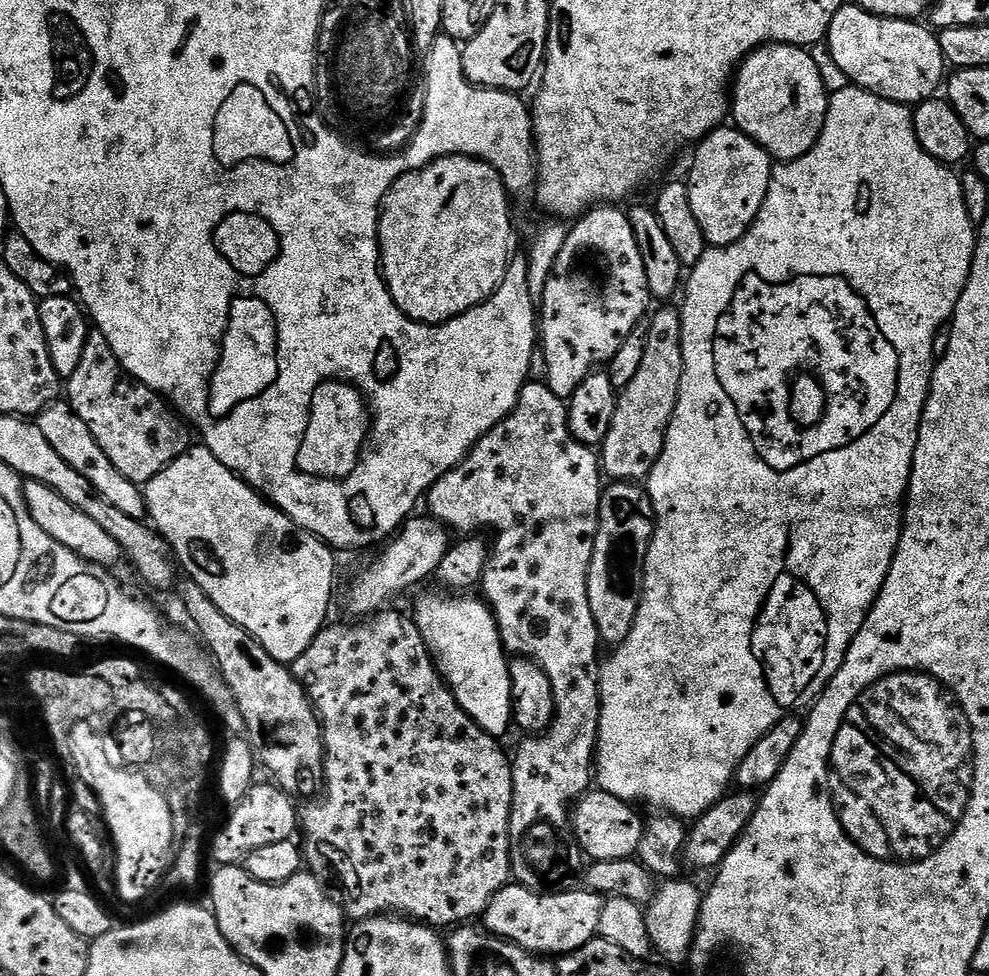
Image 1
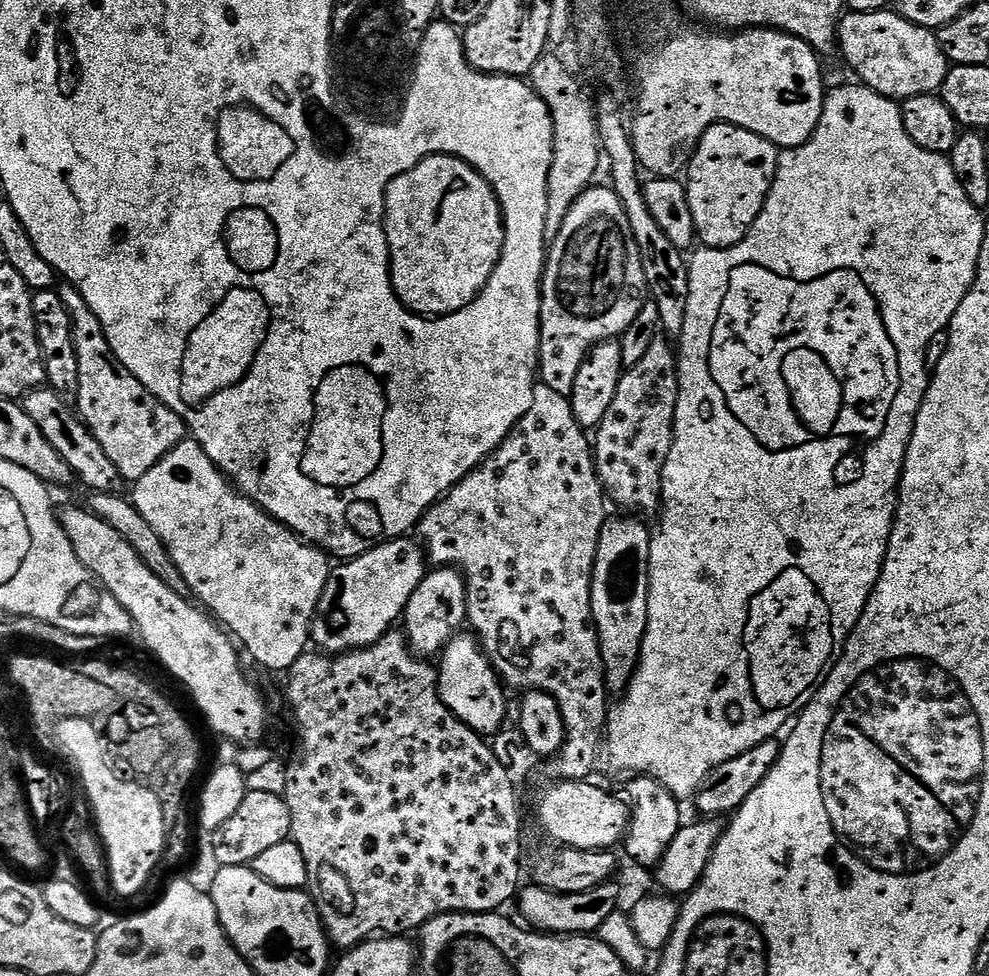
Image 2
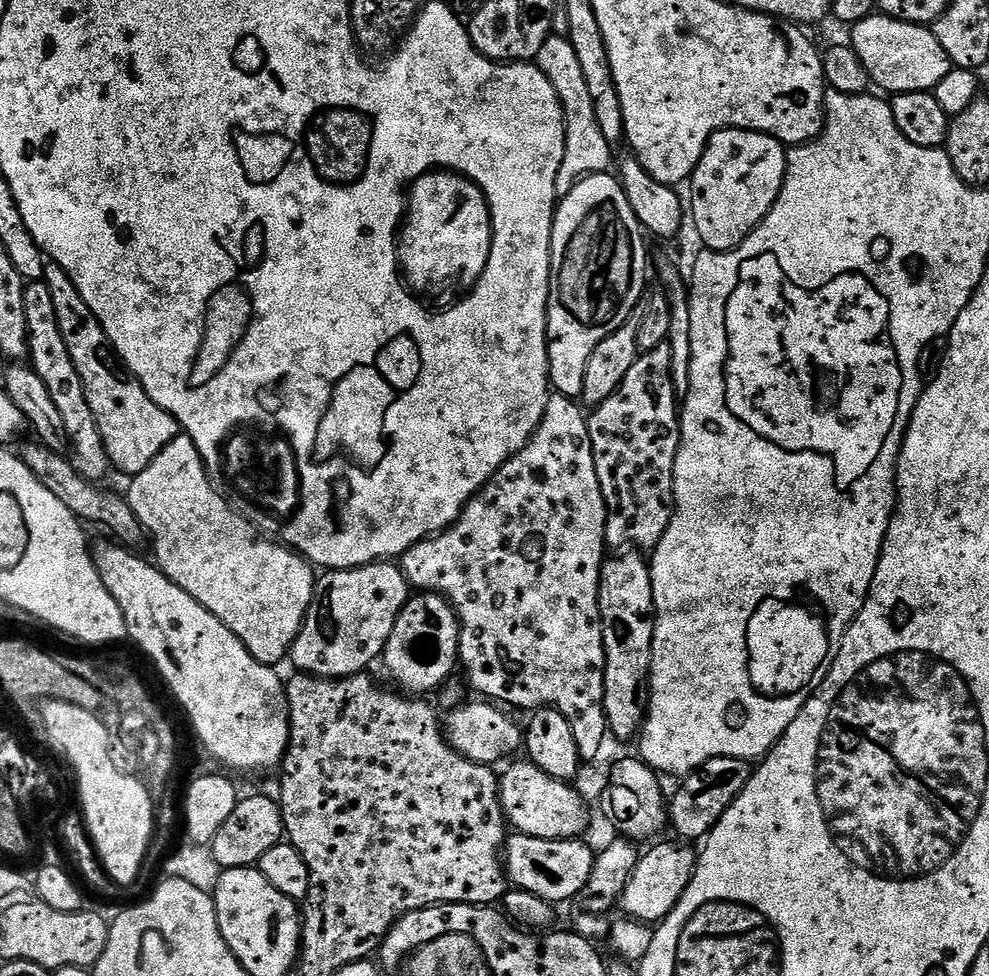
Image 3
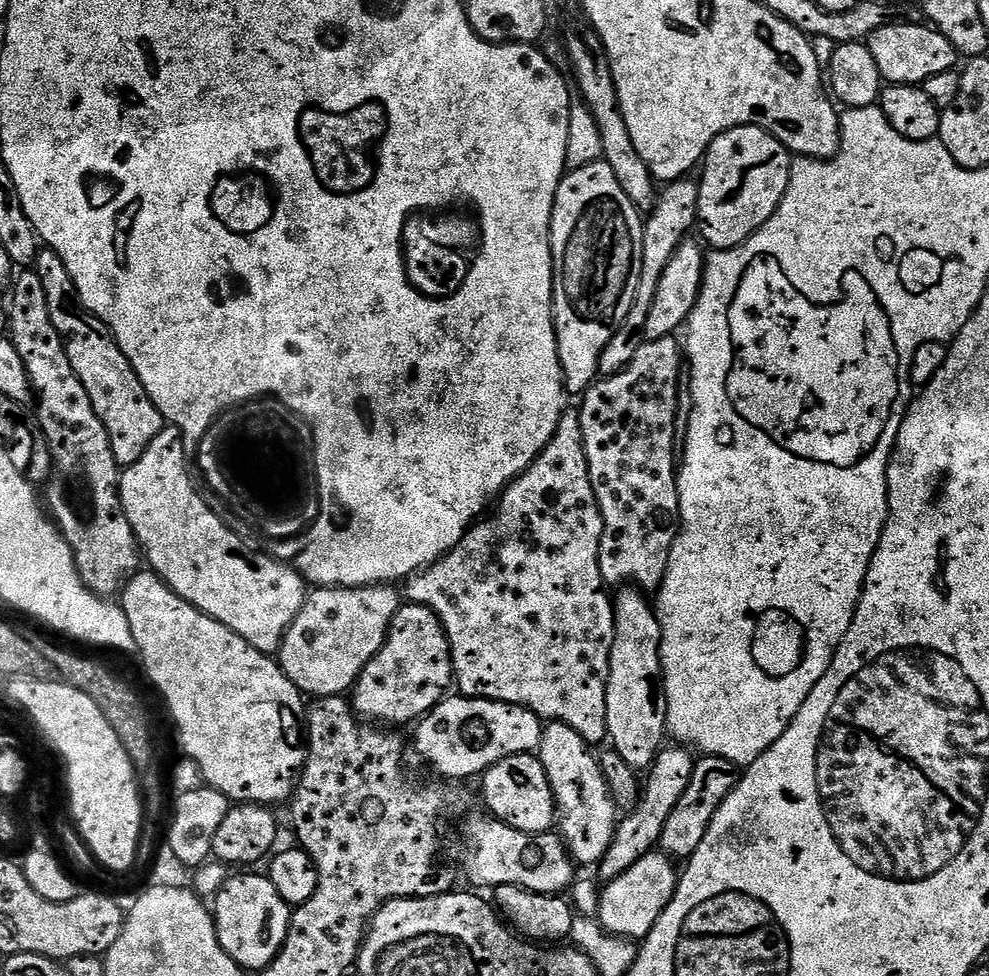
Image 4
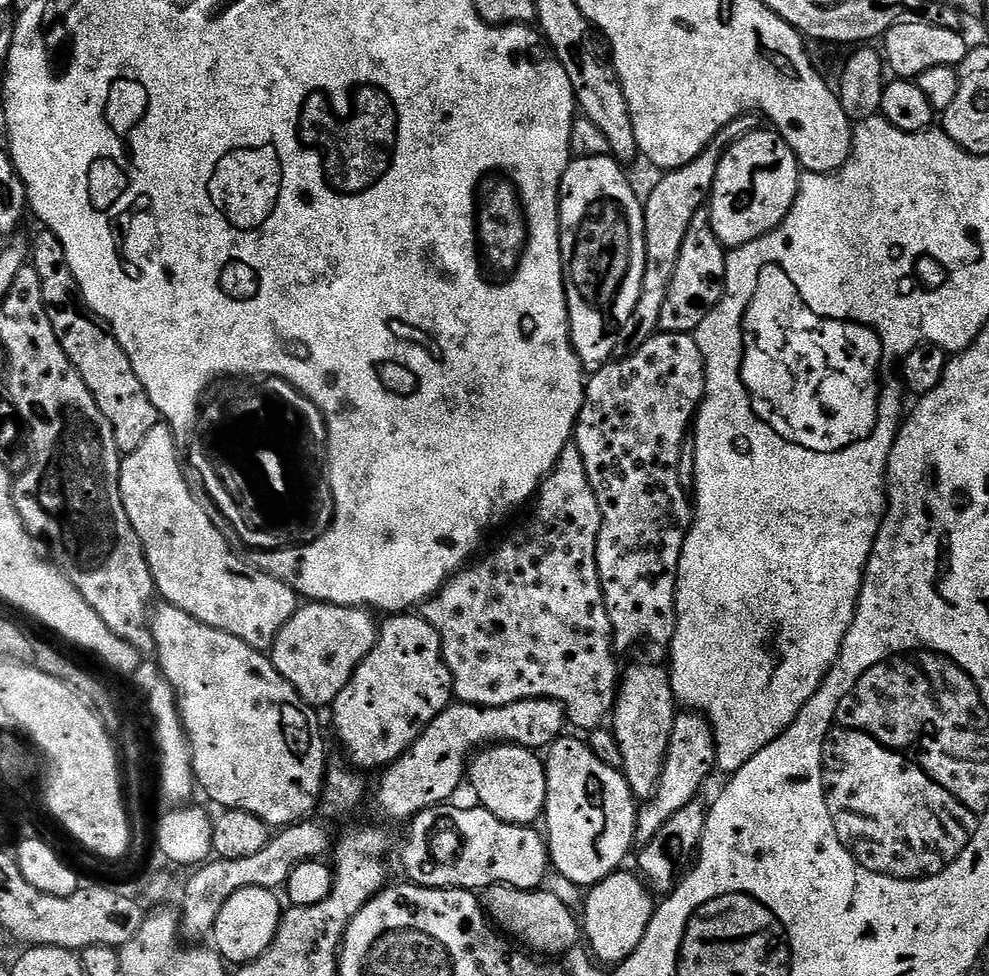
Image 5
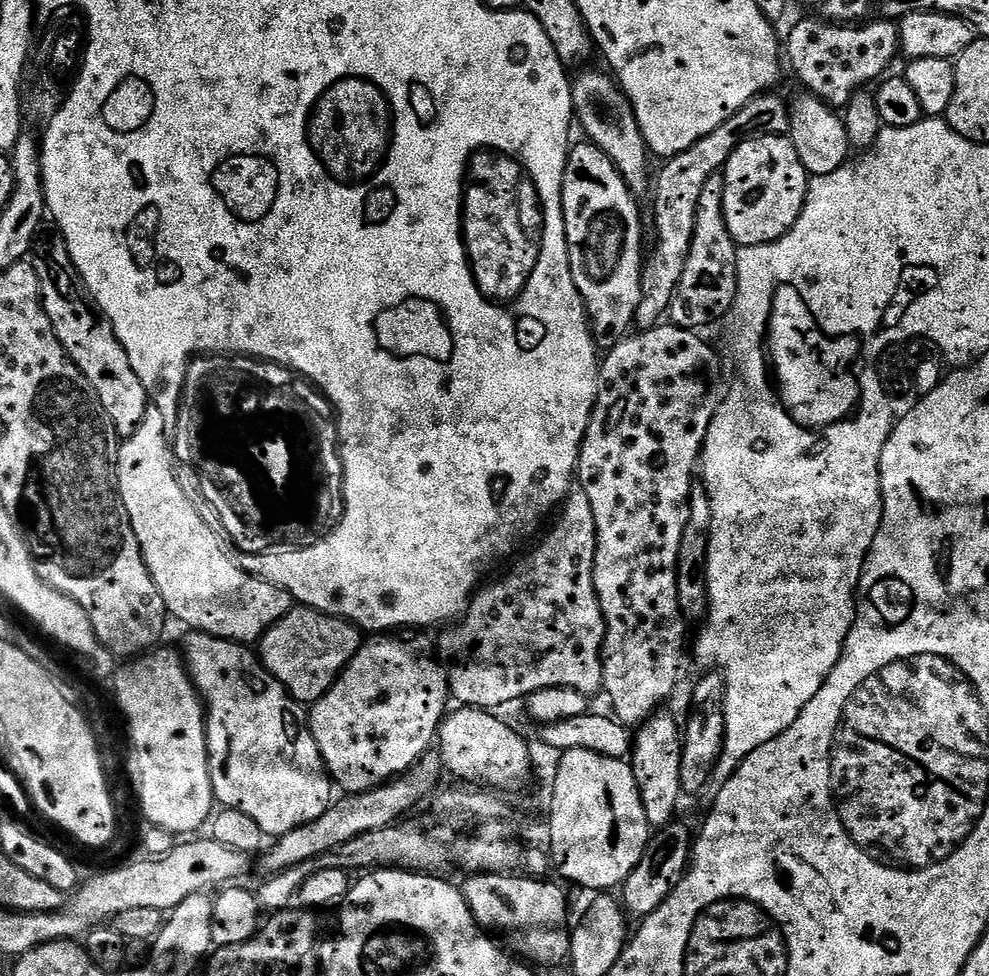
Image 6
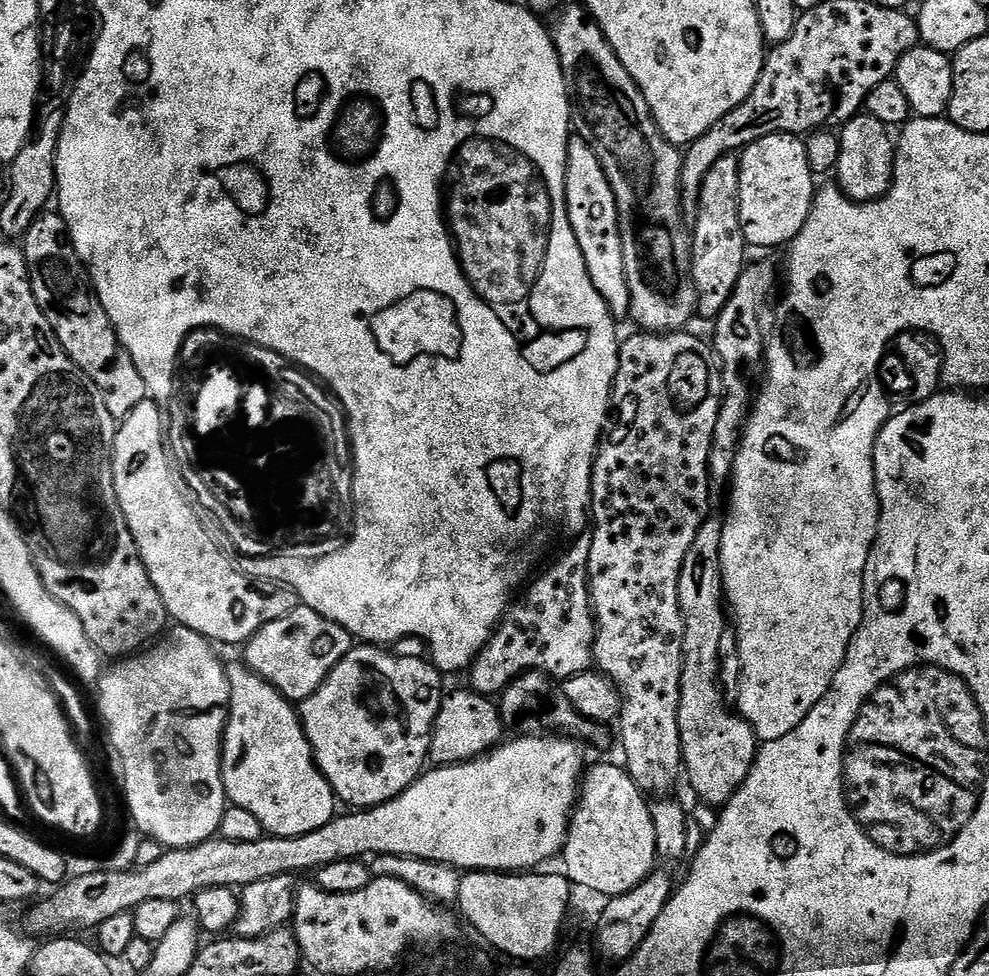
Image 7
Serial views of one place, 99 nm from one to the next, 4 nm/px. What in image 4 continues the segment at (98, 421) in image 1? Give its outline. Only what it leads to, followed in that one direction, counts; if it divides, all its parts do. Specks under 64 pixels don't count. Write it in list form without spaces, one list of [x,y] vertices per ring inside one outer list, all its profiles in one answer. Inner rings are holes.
[[[44,246],[36,258],[34,271],[42,278],[42,287],[46,289],[46,306],[50,310],[50,322],[54,322],[54,330],[64,343],[66,358],[70,358],[70,366],[74,366],[74,374],[86,386],[86,394],[90,394],[90,406],[94,406],[94,414],[102,418],[102,426],[106,426],[106,434],[110,438],[110,450],[114,454],[117,465],[121,469],[130,467],[162,434],[166,427],[164,415],[154,406],[150,394],[146,394],[146,386],[138,378],[134,366],[122,354],[114,334],[80,301],[78,286],[74,286],[74,278],[70,278],[70,270],[66,270],[66,262],[58,258],[53,248]]]

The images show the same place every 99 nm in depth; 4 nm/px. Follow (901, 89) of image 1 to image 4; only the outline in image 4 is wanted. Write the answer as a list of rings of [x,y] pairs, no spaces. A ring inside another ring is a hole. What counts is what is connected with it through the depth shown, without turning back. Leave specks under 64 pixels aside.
[[[889,22],[868,37],[867,46],[878,64],[881,78],[889,85],[914,84],[923,85],[925,80],[934,78],[934,74],[953,71],[957,67],[958,54],[940,32],[923,24],[898,24]]]

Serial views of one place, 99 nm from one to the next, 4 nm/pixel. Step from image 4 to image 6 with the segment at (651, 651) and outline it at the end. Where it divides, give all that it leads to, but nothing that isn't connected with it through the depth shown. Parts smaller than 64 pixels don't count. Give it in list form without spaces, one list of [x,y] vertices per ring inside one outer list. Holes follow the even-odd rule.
[[[668,710],[656,711],[649,720],[644,721],[634,732],[634,743],[630,753],[630,763],[632,773],[636,779],[636,785],[640,788],[640,797],[642,798],[642,806],[646,810],[646,818],[649,825],[653,829],[659,830],[673,823],[676,807],[680,804],[680,796],[682,797],[682,785],[680,775],[682,774],[682,724],[676,721],[670,713],[664,712]]]

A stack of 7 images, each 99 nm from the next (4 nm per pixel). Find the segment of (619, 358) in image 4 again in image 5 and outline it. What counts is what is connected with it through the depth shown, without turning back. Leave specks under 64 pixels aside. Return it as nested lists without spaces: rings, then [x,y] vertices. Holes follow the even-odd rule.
[[[756,114],[740,116],[734,122],[730,122],[708,143],[706,150],[702,150],[702,154],[694,158],[694,162],[686,162],[686,166],[665,171],[661,175],[664,177],[653,186],[648,200],[646,196],[643,201],[646,270],[642,274],[642,294],[632,315],[630,331],[623,337],[618,349],[621,357],[629,356],[656,335],[662,318],[662,306],[666,302],[666,290],[670,290],[670,282],[674,282],[678,254],[682,254],[682,242],[690,230],[690,222],[694,222],[694,214],[698,214],[709,203],[714,178],[718,174],[718,162],[724,156],[729,144],[738,142],[746,134],[757,131],[761,124],[761,117]]]

